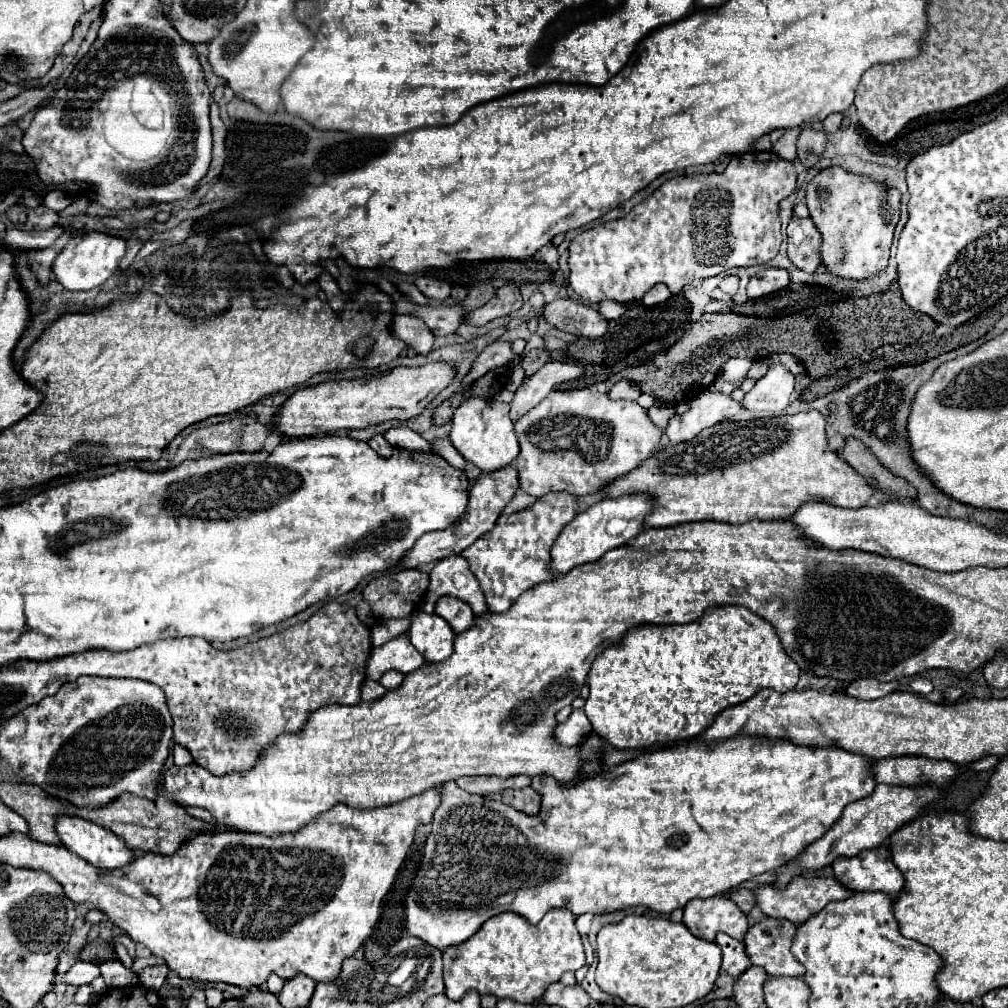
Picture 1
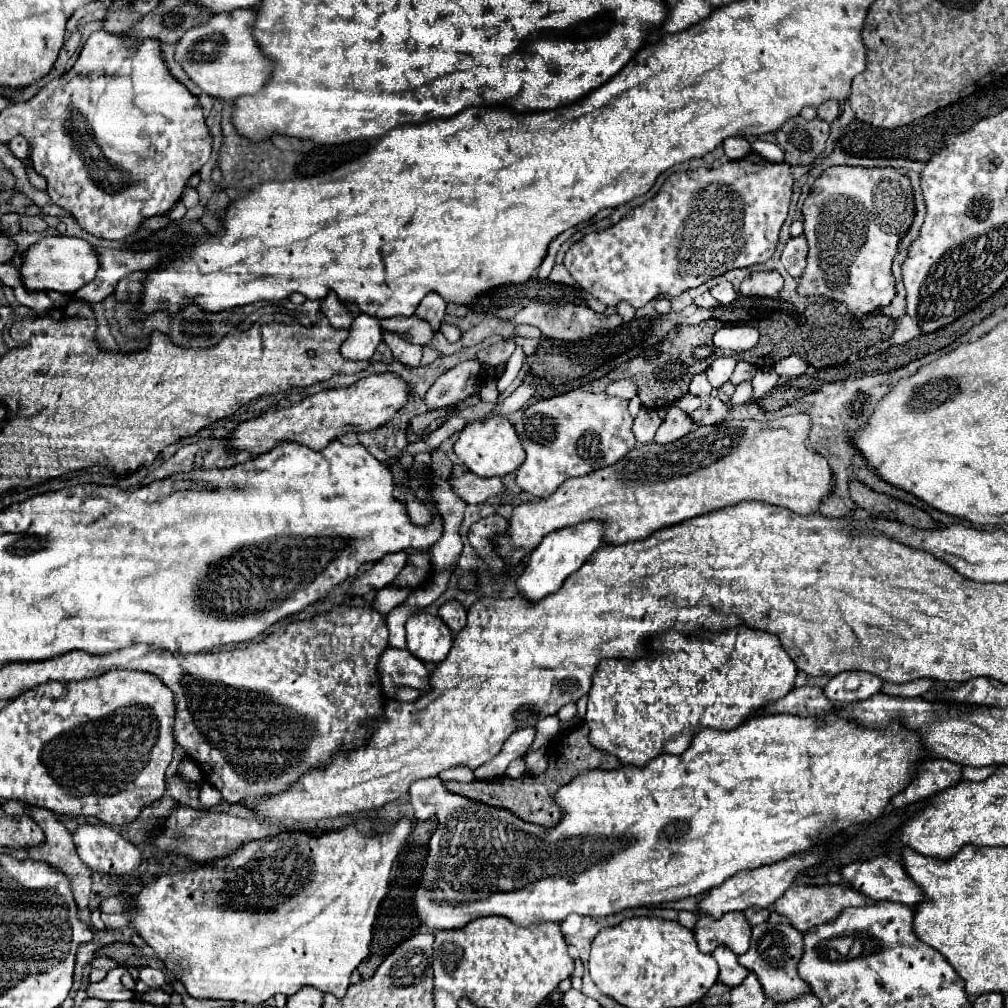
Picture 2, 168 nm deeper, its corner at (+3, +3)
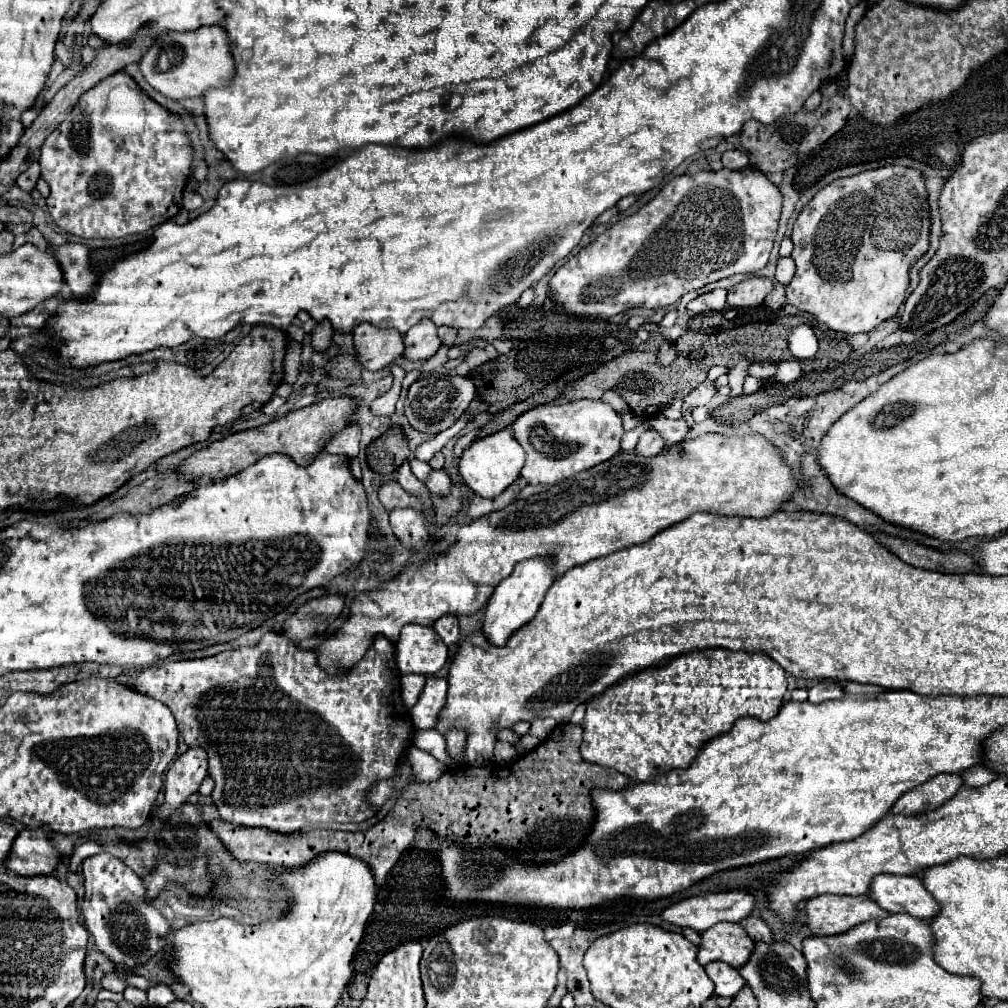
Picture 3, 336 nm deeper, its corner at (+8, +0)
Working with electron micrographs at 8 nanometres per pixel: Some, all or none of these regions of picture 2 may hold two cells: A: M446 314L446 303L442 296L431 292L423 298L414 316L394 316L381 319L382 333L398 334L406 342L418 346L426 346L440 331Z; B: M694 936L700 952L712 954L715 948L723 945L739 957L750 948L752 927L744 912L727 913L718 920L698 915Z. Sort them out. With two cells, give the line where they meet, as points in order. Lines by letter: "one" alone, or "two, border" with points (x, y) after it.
A: two, border (414, 316), (423, 319), (434, 333)
B: one

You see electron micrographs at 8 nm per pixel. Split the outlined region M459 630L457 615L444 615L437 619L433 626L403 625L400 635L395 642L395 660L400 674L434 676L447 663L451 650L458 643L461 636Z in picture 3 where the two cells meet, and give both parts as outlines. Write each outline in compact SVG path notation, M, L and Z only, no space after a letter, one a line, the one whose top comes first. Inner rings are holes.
M444 615L433 623L433 628L438 633L439 638L449 647L454 649L458 643L461 633L459 632L459 619L457 615Z
M403 625L395 642L395 660L400 674L434 676L444 667L451 650L433 626Z

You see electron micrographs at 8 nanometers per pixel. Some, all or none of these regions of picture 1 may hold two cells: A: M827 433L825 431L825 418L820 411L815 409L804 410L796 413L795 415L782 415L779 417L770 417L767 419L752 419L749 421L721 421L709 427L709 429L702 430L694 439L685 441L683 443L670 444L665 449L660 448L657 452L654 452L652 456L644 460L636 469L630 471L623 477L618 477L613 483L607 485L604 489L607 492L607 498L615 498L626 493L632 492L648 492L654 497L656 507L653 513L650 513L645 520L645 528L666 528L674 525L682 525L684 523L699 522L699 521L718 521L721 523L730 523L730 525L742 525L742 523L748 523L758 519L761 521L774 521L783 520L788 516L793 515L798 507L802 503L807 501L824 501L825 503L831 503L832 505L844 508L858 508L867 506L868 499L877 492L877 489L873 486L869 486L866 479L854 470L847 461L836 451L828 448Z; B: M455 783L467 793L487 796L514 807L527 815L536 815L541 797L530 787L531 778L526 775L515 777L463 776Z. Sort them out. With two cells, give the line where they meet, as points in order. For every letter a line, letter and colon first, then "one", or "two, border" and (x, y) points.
A: one
B: two, border (529, 786), (506, 788), (496, 793), (490, 793), (487, 796)

